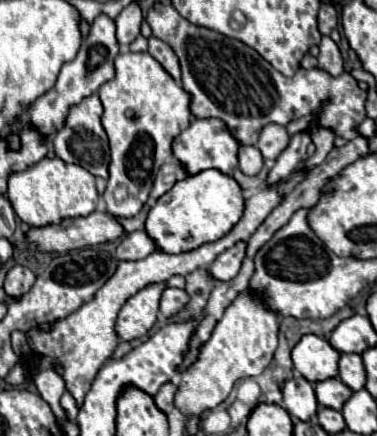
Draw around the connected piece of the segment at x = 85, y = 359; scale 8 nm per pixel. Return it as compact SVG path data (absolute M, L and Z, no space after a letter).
M281 181L277 185L267 185L257 195L245 199L245 213L243 213L243 217L219 241L205 243L205 245L201 245L201 247L197 247L197 249L193 249L189 253L177 253L177 255L173 255L173 253L161 253L157 249L155 253L151 253L145 259L139 259L139 261L121 261L119 267L117 267L117 271L113 273L113 277L97 291L97 295L95 295L93 301L85 303L79 311L71 313L69 317L57 321L55 327L49 333L39 331L37 327L33 327L31 331L27 331L27 343L29 343L29 347L33 351L39 351L41 355L53 353L53 357L61 357L61 365L65 369L65 373L63 373L65 387L75 397L77 407L83 405L83 397L89 391L89 387L91 387L97 371L109 361L109 357L117 349L119 337L117 337L117 331L115 331L115 319L117 319L117 313L123 307L123 303L129 297L133 297L139 289L143 289L143 287L147 287L151 283L167 281L173 275L193 273L193 269L199 269L203 265L207 267L209 263L213 263L217 259L219 253L223 253L225 249L229 249L231 245L235 245L241 239L249 239L253 235L253 229L257 229L257 225L261 225L265 221L265 217L283 201L283 189L281 189L283 183L285 181Z

